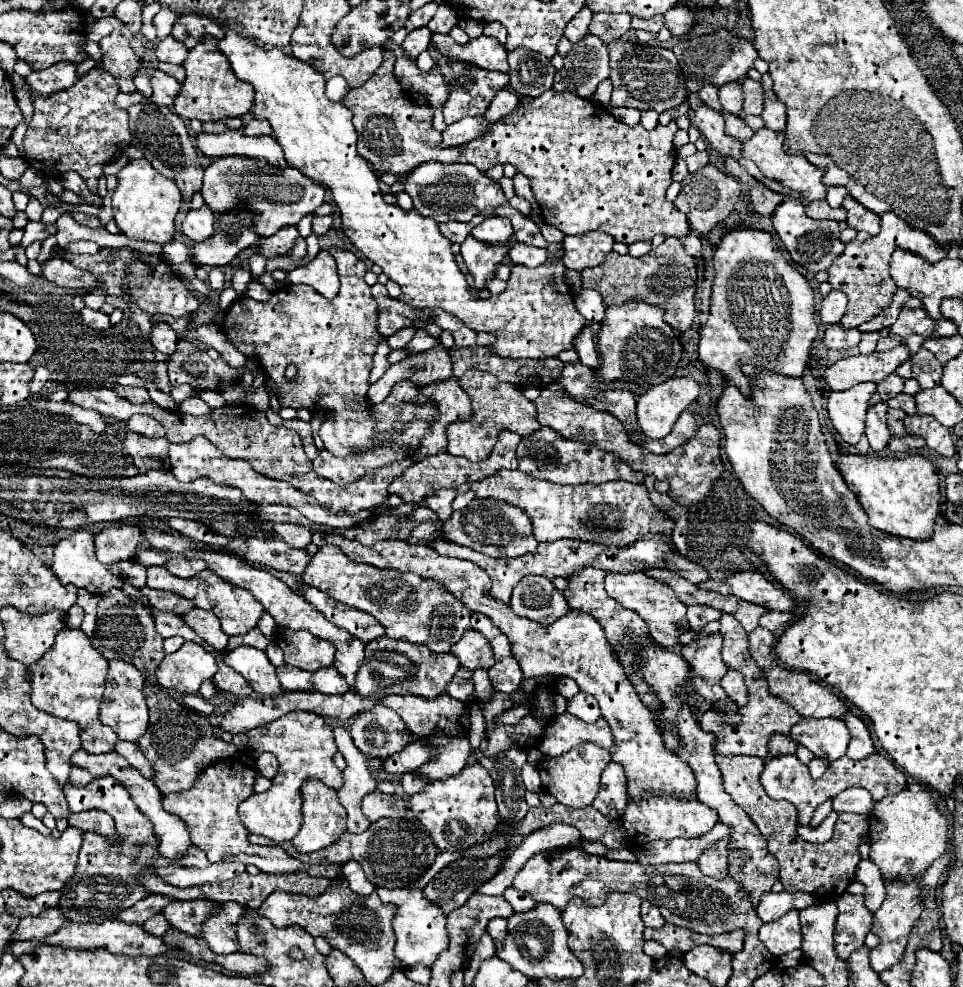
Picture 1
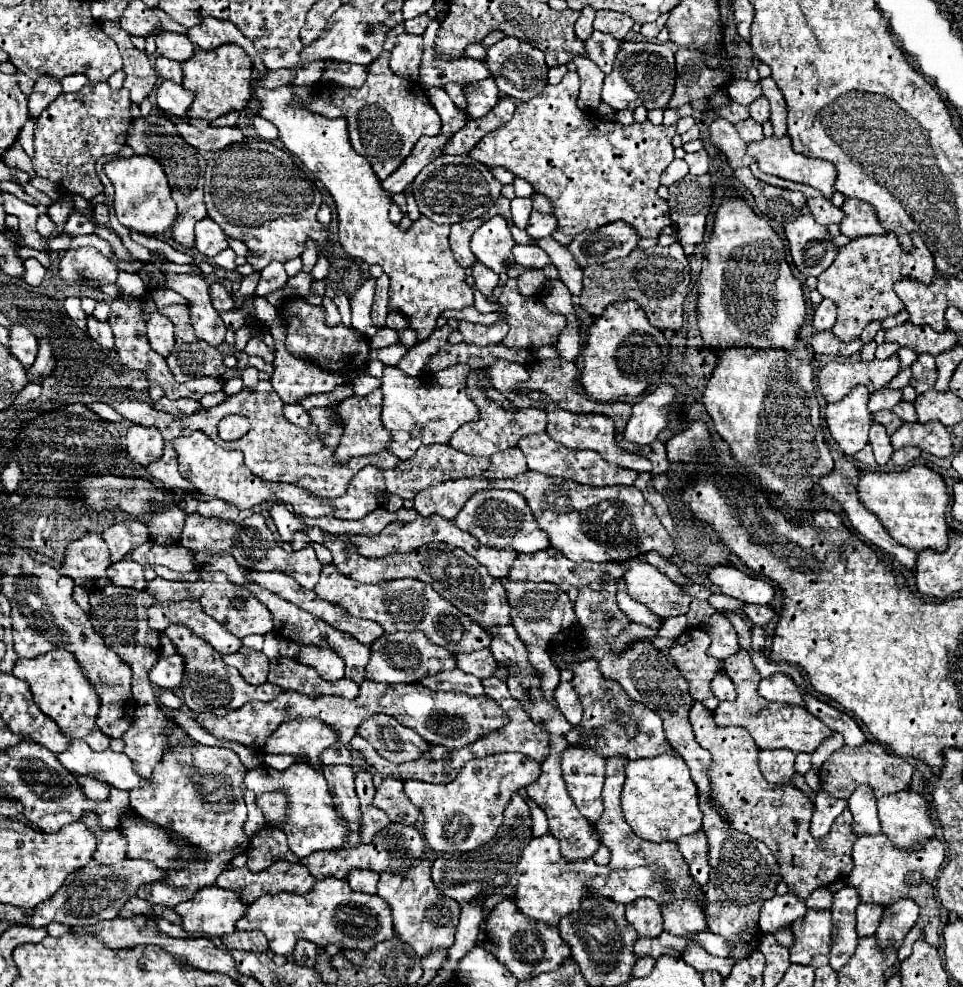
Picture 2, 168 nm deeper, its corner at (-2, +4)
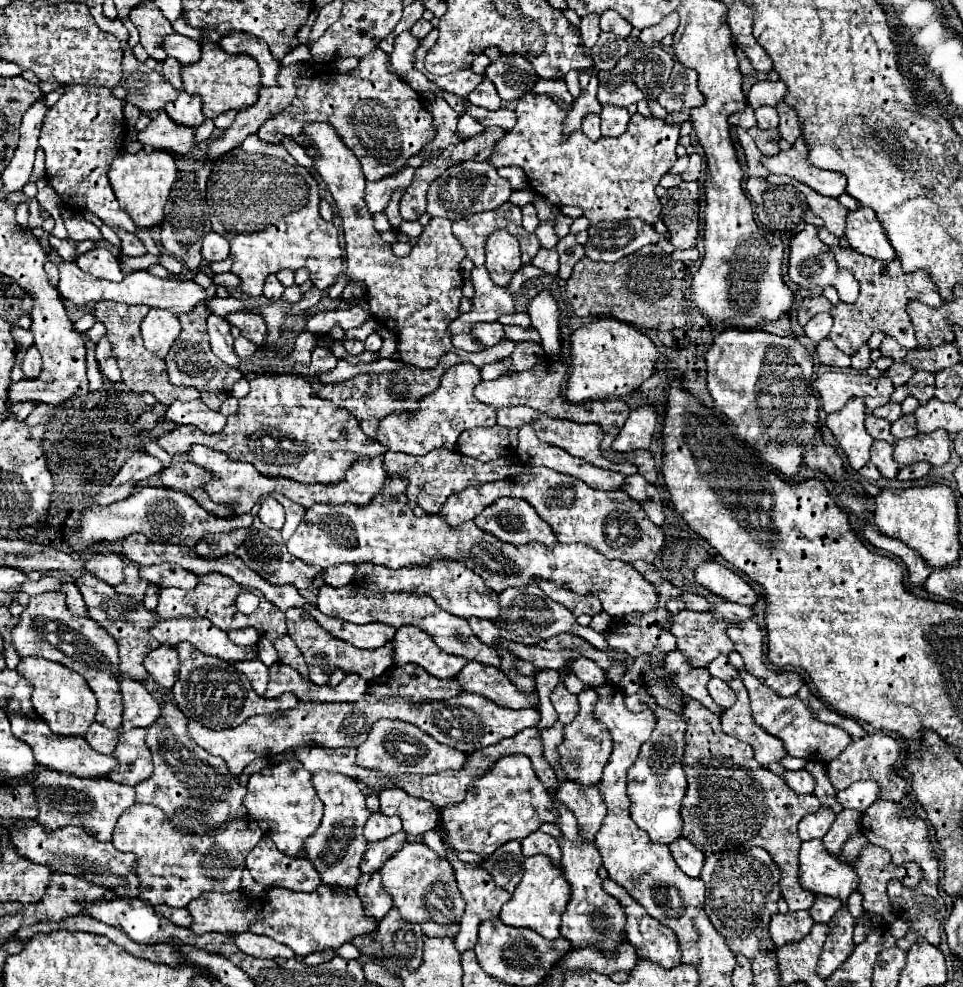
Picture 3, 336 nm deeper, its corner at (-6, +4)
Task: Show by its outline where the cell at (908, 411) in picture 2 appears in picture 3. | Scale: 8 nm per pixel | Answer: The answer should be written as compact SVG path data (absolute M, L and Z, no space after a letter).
M902 415L894 425L892 425L892 435L896 439L906 439L906 437L914 437L918 431L916 431L916 419L914 415Z

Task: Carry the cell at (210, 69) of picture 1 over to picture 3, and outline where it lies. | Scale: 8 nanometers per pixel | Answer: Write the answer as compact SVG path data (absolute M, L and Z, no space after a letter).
M202 41L202 57L192 65L182 67L184 91L188 95L202 97L202 111L206 117L216 119L218 115L234 109L254 105L254 59L252 57L234 57L228 55L218 43Z

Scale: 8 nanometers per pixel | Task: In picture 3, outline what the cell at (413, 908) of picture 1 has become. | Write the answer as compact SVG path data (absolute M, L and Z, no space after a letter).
M408 843L390 861L386 861L380 875L384 889L394 899L394 907L400 909L406 921L422 925L422 931L428 937L454 939L454 933L458 933L458 919L462 919L466 903L456 887L454 871L446 859L440 859L424 843Z

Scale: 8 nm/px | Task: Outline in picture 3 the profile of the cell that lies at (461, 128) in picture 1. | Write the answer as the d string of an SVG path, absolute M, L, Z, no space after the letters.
M410 167L398 171L396 175L384 177L380 181L366 181L366 189L364 189L364 201L368 211L374 215L378 211L382 211L386 207L386 203L390 201L390 193L394 193L394 189L398 189L398 185L408 185L414 177L414 171Z

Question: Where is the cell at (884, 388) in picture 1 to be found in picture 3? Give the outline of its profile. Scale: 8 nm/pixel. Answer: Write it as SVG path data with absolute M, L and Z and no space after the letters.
M888 403L888 405L882 405L882 407L874 409L874 411L872 411L872 415L882 417L882 419L886 419L886 421L894 423L894 421L902 415L902 411L900 411L900 405L896 405L896 403Z

